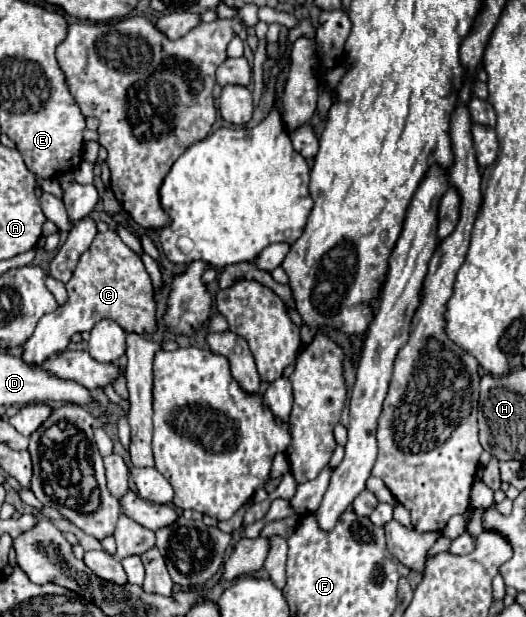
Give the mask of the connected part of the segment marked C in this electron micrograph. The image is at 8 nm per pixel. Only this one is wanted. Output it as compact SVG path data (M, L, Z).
M116 230L98 232L92 246L80 256L80 262L66 284L68 302L58 306L54 312L42 316L32 338L24 344L24 360L40 364L48 356L64 352L70 338L76 332L88 332L96 322L108 318L118 322L124 332L152 334L156 332L156 302L152 280L142 260L120 240Z

